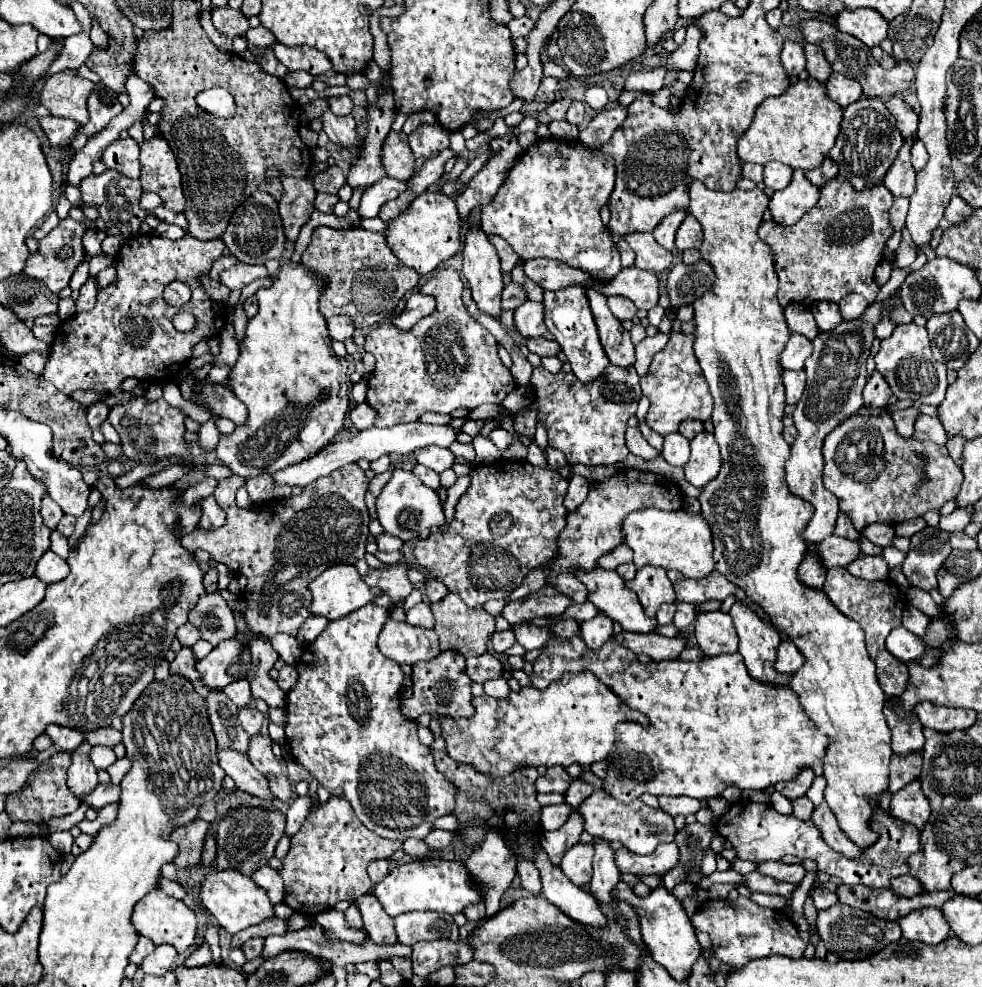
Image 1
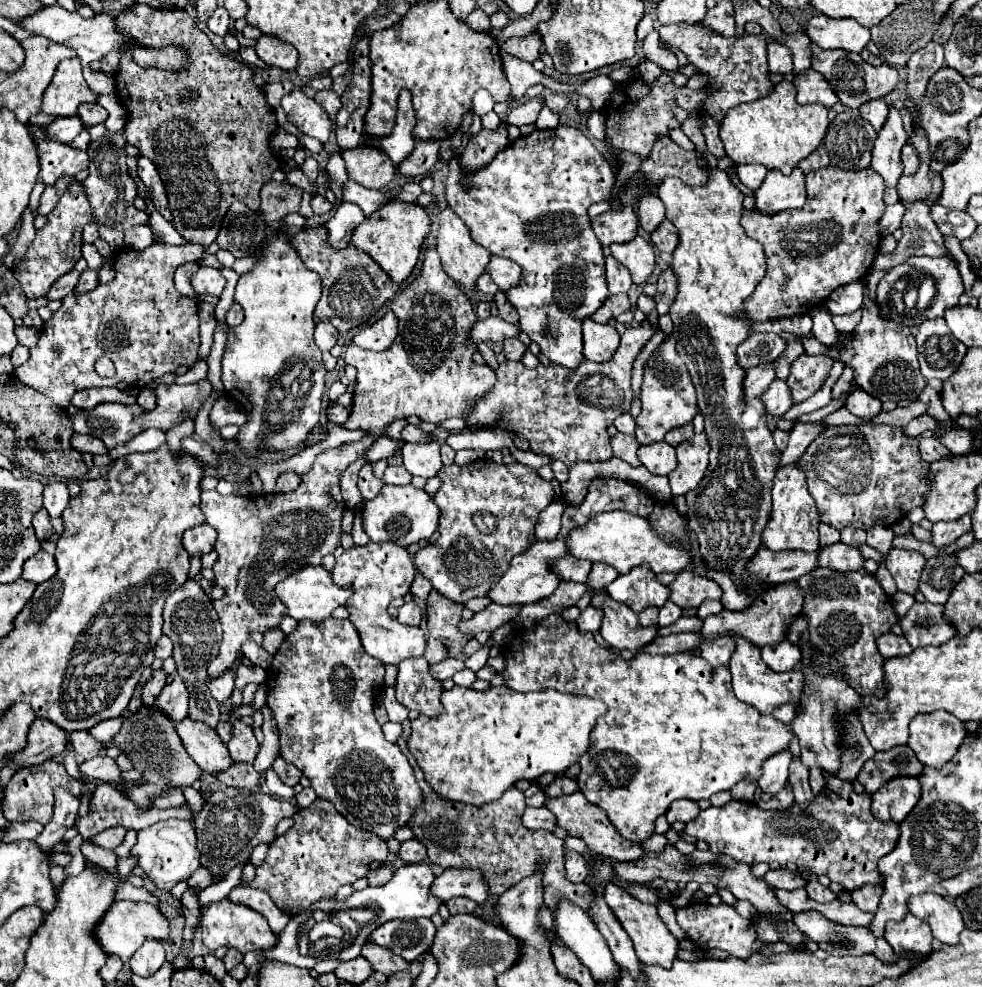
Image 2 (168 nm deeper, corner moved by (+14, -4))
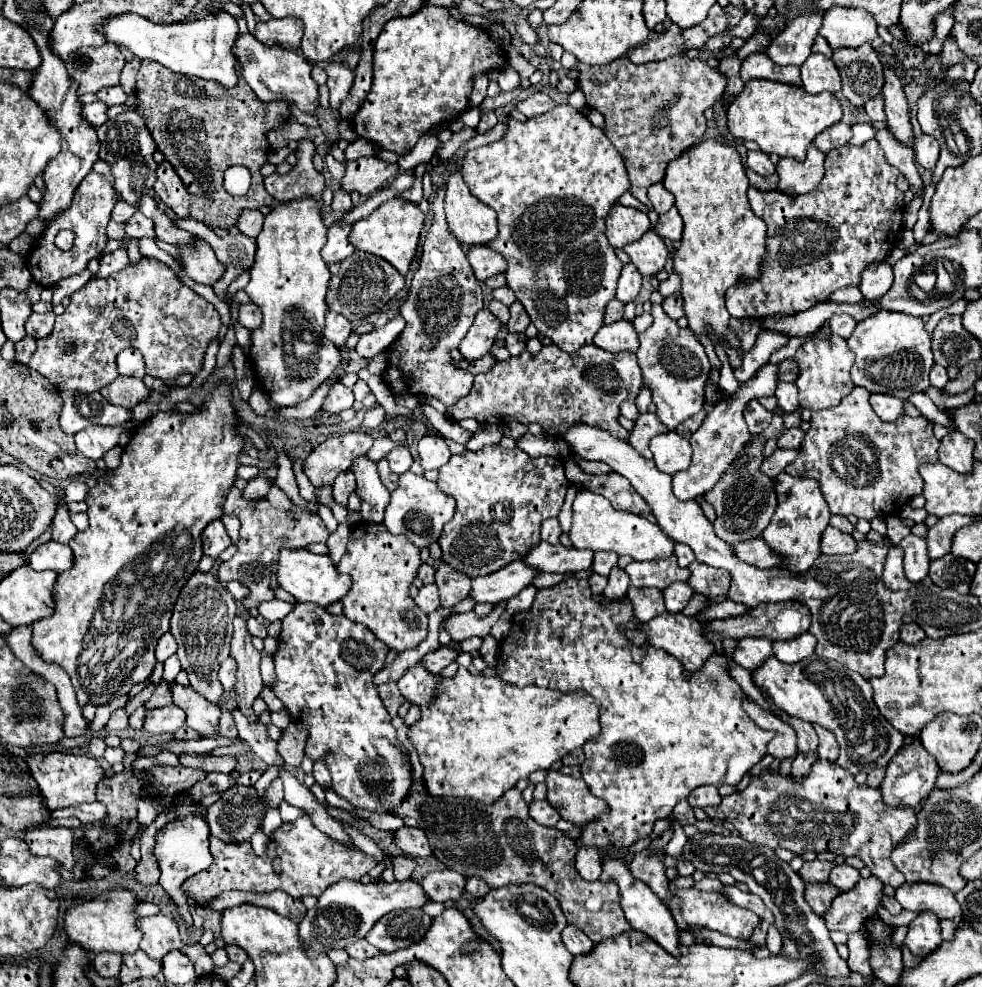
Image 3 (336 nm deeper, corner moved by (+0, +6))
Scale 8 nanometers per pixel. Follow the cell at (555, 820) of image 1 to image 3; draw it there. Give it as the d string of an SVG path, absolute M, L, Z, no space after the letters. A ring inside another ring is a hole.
M532 801L530 817L544 827L556 827L556 823L560 821L560 813L548 801Z

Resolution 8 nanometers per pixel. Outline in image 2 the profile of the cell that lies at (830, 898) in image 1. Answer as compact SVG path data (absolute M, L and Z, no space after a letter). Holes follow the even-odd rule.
M810 881L806 885L806 891L808 895L814 899L814 901L820 901L820 903L828 903L828 901L834 901L836 899L836 893L830 891L830 887L818 883L818 881Z

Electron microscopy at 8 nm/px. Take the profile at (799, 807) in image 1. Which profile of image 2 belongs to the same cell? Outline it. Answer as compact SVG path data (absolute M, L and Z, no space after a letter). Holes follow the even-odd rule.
M784 787L784 791L780 791L778 795L774 795L768 803L766 803L766 809L788 809L790 805L794 803L794 795L792 795L792 787Z

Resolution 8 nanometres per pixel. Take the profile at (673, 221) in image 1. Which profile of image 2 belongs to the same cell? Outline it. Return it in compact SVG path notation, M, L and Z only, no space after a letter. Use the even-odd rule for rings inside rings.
M644 195L638 201L638 221L646 233L652 233L664 219L664 203L656 195Z

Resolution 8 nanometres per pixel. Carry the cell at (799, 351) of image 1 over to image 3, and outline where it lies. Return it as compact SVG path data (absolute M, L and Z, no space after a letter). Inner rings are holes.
M766 363L754 373L752 379L742 383L738 387L738 391L728 401L720 401L716 407L710 409L710 413L706 415L700 429L694 431L692 437L690 437L690 445L692 445L690 467L686 471L674 473L674 495L678 499L686 501L686 499L700 497L702 493L706 493L708 489L712 489L716 485L716 481L728 469L728 465L736 459L736 455L742 453L742 445L746 445L746 441L752 437L748 427L746 427L746 421L742 417L744 407L752 399L772 397L774 391L776 391L776 385L778 385L778 365Z

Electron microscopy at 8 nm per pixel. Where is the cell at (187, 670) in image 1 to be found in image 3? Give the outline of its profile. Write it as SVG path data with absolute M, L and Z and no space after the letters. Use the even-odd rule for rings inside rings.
M162 679L154 691L154 695L150 697L150 701L146 703L148 709L154 709L154 707L164 707L164 705L170 705L172 703L172 695L170 695L170 683L166 679Z

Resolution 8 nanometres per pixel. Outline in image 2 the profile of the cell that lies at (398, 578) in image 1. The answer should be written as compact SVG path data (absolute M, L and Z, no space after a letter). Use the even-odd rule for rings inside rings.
M368 541L364 547L354 545L336 557L332 569L332 579L336 585L352 589L352 599L344 605L348 609L348 619L356 627L362 645L368 655L380 659L384 665L398 665L404 659L424 655L426 637L420 627L402 625L396 617L388 615L388 605L394 597L404 597L416 577L416 567L412 555L396 543L374 543Z

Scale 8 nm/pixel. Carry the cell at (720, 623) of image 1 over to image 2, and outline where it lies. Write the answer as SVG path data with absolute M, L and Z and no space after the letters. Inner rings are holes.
M718 637L716 641L710 641L710 643L702 643L700 647L700 655L704 659L708 659L710 665L718 667L718 665L726 665L730 663L730 657L734 653L734 647L736 641L730 639L730 637Z

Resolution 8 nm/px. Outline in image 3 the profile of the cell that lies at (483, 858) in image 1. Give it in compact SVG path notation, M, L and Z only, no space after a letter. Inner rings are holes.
M444 869L444 871L434 871L428 873L422 879L422 887L426 889L426 895L430 897L430 901L448 901L448 899L458 899L464 891L466 885L466 877L460 873L454 873L452 869Z

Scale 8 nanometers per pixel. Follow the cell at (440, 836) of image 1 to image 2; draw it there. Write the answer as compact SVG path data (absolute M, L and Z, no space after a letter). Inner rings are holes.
M410 839L410 841L402 841L400 843L400 853L398 857L404 861L404 863L422 863L426 861L426 847L422 843L418 843L416 839Z

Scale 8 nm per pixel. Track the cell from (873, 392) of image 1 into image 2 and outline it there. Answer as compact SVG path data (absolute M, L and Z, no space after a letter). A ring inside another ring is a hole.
M856 389L846 401L846 409L864 421L870 421L870 419L874 419L874 415L880 413L882 403L880 403L880 399L874 399L872 395L864 393L862 389Z

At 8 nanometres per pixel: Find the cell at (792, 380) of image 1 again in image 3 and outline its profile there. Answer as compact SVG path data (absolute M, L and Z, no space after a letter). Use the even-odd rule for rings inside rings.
M780 381L774 397L778 399L778 407L780 407L780 411L784 411L784 413L790 413L790 411L798 411L798 409L800 409L800 407L798 407L798 389L796 389L794 383Z

